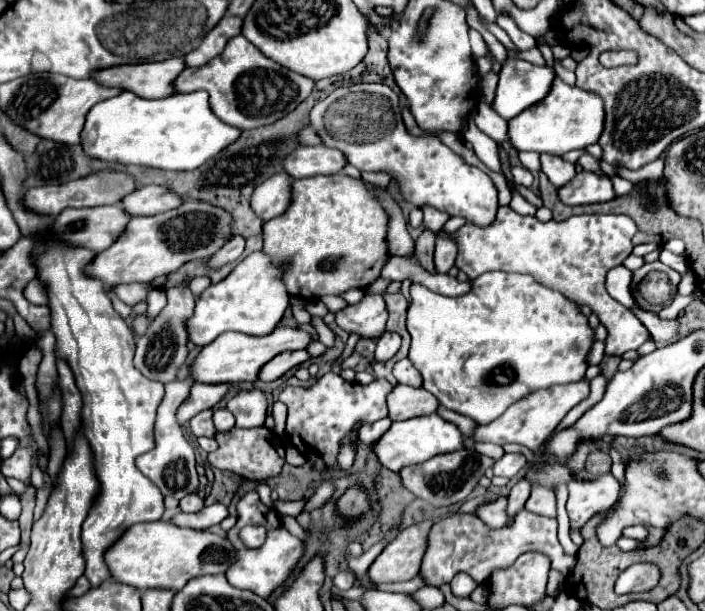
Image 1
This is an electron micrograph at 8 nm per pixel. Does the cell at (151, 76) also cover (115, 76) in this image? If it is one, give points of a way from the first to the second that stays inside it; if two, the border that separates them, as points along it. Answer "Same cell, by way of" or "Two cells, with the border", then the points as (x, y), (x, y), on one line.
Same cell, by way of (133, 81)

